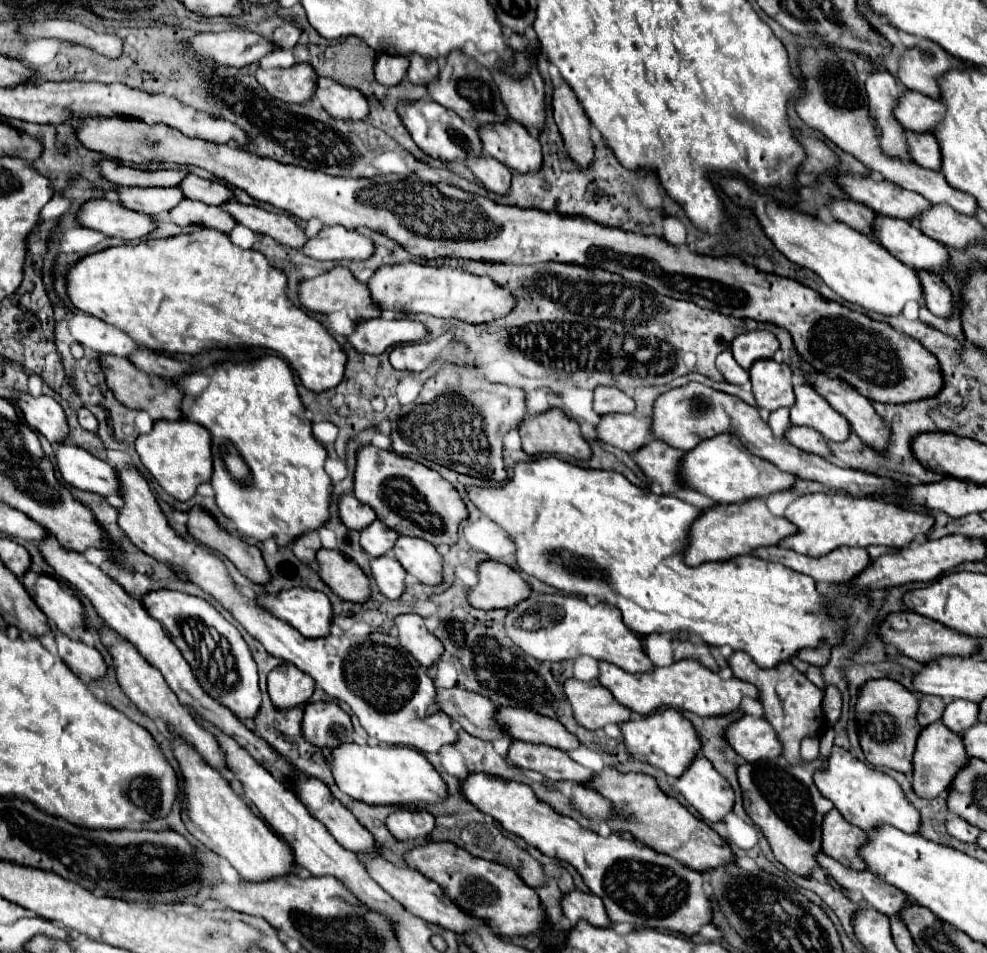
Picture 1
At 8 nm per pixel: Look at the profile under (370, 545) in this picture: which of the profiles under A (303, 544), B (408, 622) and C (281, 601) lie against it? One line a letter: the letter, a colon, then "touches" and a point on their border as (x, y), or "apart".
A: apart
B: apart
C: apart

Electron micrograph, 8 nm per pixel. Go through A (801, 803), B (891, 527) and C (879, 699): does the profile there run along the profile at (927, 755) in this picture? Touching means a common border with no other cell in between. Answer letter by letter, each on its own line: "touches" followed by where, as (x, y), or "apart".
A: apart
B: apart
C: touches (914, 752)

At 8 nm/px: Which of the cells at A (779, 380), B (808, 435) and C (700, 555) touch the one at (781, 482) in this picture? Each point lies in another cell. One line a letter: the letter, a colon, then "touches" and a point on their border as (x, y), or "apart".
A: apart
B: apart
C: touches (740, 502)

